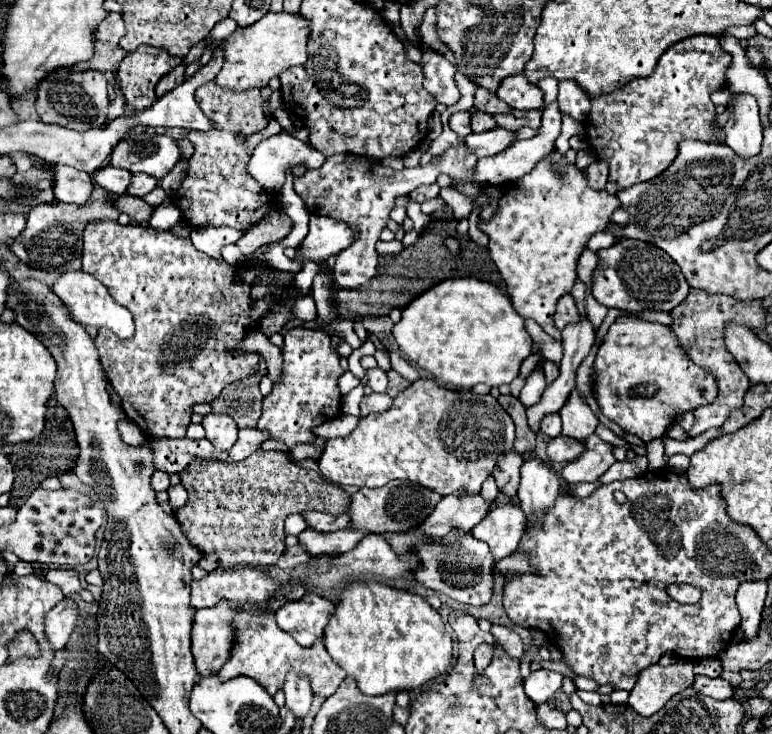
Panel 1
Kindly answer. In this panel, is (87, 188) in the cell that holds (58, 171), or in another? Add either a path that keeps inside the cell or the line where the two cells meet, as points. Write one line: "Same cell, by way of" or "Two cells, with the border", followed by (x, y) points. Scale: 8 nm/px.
Same cell, by way of (72, 187)

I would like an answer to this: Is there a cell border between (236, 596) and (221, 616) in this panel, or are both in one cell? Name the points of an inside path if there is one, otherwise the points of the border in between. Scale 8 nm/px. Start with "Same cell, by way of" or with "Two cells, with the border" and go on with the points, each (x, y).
Two cells, with the border (196, 611), (201, 608), (216, 606), (220, 601), (229, 602), (230, 607), (236, 611), (235, 617), (232, 619), (232, 625), (235, 627), (234, 641)

